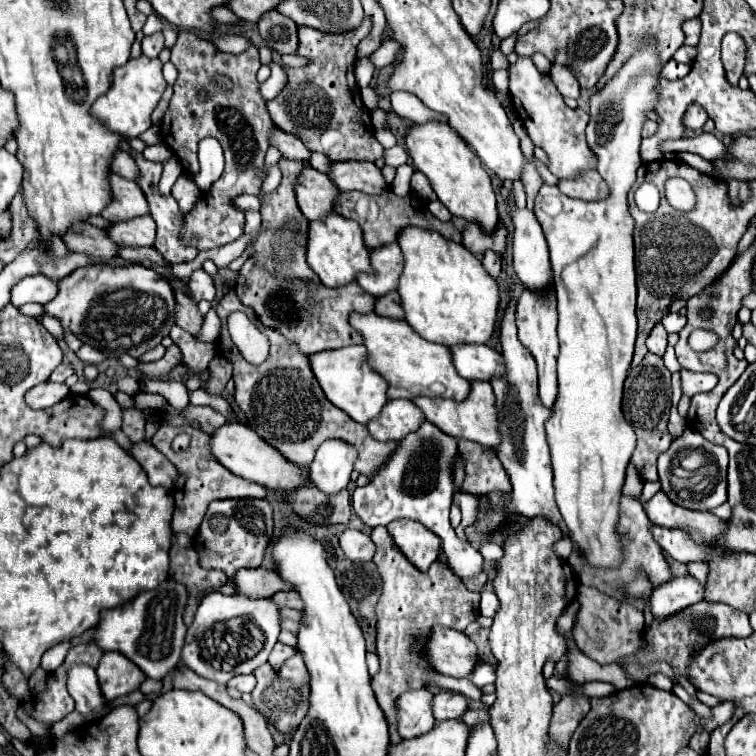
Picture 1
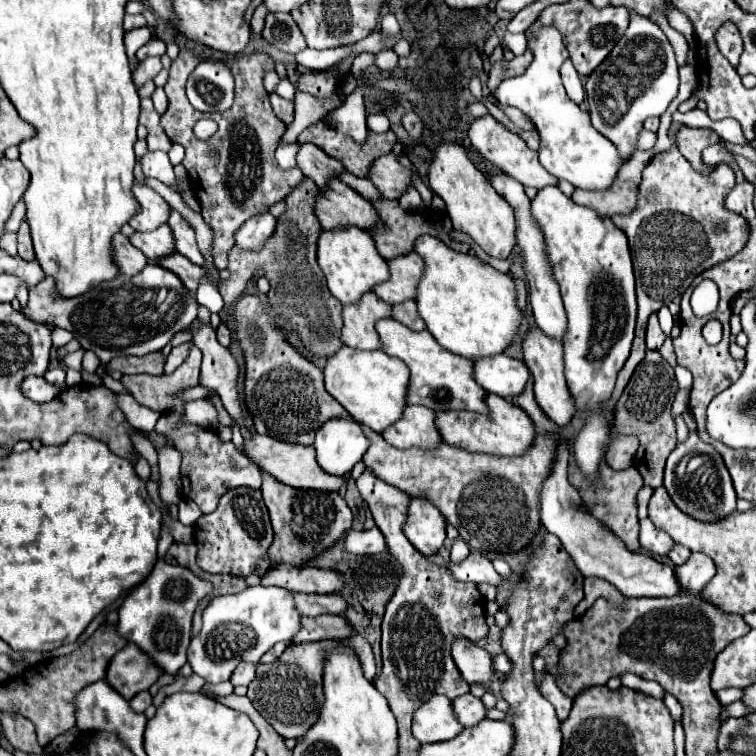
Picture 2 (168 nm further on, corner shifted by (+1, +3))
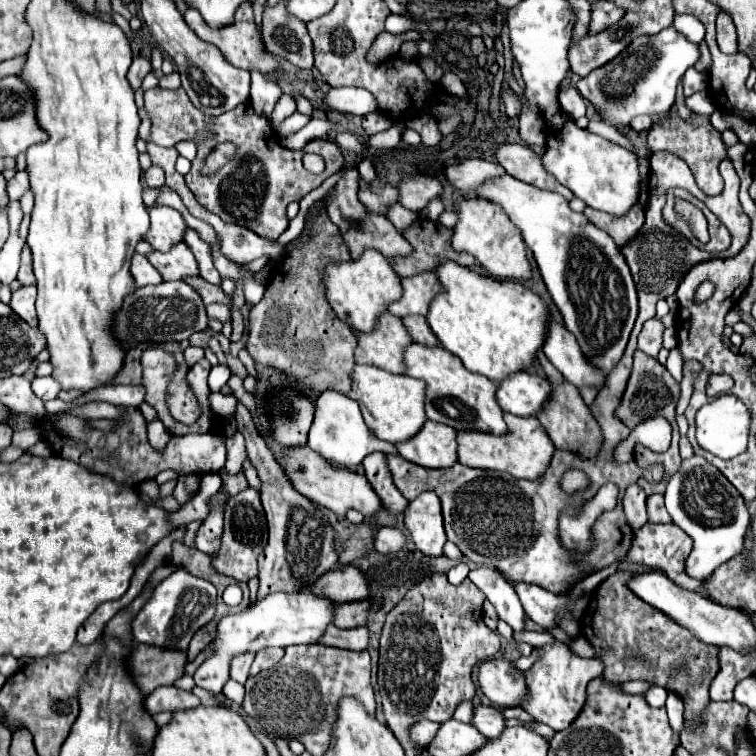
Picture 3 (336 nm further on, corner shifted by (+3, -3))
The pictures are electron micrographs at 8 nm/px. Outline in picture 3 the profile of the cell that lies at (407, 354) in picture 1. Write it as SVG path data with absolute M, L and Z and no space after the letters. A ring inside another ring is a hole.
M412 343L404 351L404 365L410 377L426 381L426 415L432 421L454 427L456 431L482 431L504 435L508 427L504 423L504 411L496 401L498 385L490 379L484 379L478 373L466 371L462 361L456 355L450 355L444 347L426 347Z

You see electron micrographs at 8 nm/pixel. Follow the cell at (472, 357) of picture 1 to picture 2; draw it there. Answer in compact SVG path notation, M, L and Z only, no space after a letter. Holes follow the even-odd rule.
M498 353L496 357L480 357L480 361L472 363L476 383L482 385L488 393L496 393L504 399L518 395L530 375L524 361L512 359L504 353Z

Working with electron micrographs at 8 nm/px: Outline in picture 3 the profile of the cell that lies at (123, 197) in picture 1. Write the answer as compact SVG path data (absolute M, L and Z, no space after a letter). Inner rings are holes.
M150 207L150 229L146 233L146 241L156 251L170 251L174 243L184 241L188 225L184 217L172 207Z

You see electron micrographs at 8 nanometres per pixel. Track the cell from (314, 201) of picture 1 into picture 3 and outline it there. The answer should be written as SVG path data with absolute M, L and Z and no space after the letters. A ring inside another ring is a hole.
M372 215L364 219L364 223L356 223L348 229L348 233L342 235L352 259L358 259L364 249L376 249L380 251L388 261L396 257L406 257L412 253L410 243L402 237L402 233L396 231L396 227L382 215Z

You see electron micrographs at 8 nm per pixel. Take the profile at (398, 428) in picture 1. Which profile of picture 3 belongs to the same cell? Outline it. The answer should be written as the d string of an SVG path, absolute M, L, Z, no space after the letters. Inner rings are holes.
M426 421L416 437L396 447L404 459L428 469L446 469L458 461L456 431L434 421Z

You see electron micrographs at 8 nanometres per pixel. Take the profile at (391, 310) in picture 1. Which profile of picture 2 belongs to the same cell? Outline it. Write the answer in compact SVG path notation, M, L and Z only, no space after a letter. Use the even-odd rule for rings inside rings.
M412 299L394 305L394 307L392 307L392 319L400 321L402 325L406 325L406 327L410 327L410 329L416 329L416 331L418 331L418 329L424 329L424 321L418 317L418 313L416 313L416 303L414 303Z

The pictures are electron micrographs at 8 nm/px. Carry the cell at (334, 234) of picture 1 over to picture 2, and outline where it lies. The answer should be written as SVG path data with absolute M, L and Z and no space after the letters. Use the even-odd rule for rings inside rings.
M352 225L320 233L318 265L326 277L330 293L342 303L356 303L362 297L362 293L370 291L376 283L382 283L390 277L388 265L376 251L370 233Z

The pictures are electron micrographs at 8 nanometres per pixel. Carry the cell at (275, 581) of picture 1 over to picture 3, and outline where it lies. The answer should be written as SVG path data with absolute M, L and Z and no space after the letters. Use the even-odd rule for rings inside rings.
M344 565L344 567L328 571L310 587L310 591L316 595L326 595L328 599L336 603L360 601L360 599L370 597L366 579L362 571L358 571L358 567L354 565Z

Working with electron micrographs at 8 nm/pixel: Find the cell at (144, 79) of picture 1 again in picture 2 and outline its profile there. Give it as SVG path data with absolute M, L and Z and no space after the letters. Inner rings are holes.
M146 57L144 61L140 61L140 63L138 63L138 67L136 67L136 69L134 69L134 73L132 73L132 79L134 79L136 89L144 87L144 83L146 83L146 81L154 79L154 77L160 73L160 69L162 69L160 57Z

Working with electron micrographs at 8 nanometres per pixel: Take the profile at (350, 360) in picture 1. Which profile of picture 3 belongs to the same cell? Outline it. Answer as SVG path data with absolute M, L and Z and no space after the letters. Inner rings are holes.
M356 365L354 391L350 391L348 397L358 401L358 405L362 407L362 417L366 425L374 431L374 435L394 445L404 443L406 439L412 439L422 429L422 423L428 421L424 413L426 383L408 375L386 373L372 365Z

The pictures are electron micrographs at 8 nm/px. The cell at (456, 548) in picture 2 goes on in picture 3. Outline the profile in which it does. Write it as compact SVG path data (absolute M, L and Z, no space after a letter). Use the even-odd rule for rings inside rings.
M460 561L454 569L450 569L450 571L448 571L448 581L450 581L452 585L460 585L460 583L466 579L468 571L470 571L470 569L468 569L468 565Z

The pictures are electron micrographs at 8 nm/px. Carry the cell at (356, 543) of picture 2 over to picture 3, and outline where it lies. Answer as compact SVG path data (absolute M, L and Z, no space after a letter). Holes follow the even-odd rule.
M382 527L378 531L378 537L376 537L376 551L378 553L384 553L384 555L390 555L390 553L398 553L400 549L404 549L406 545L406 535L396 529L396 527Z

